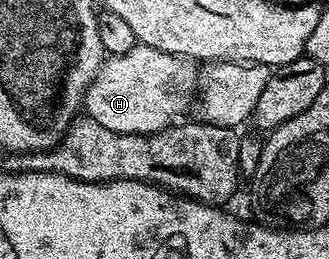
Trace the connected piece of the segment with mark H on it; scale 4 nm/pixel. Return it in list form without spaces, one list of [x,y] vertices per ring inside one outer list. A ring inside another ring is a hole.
[[[136,42],[129,53],[104,58],[102,67],[95,74],[95,79],[83,99],[86,118],[96,119],[101,125],[105,125],[105,129],[113,129],[115,133],[122,135],[156,135],[159,131],[165,131],[180,118],[178,115],[190,103],[192,106],[196,98],[197,88],[201,83],[201,71],[195,67],[198,67],[196,60],[170,55],[161,49],[153,49],[149,45]]]

